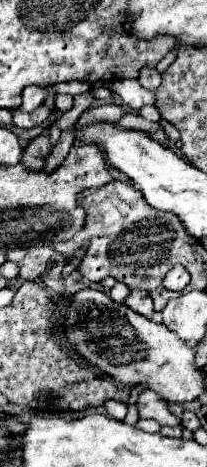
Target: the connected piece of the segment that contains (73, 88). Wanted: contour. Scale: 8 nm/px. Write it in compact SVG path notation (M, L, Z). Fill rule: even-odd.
M68 81L68 83L58 83L54 87L50 87L50 91L56 93L68 93L68 95L78 95L78 93L86 93L90 89L88 83L84 81Z

